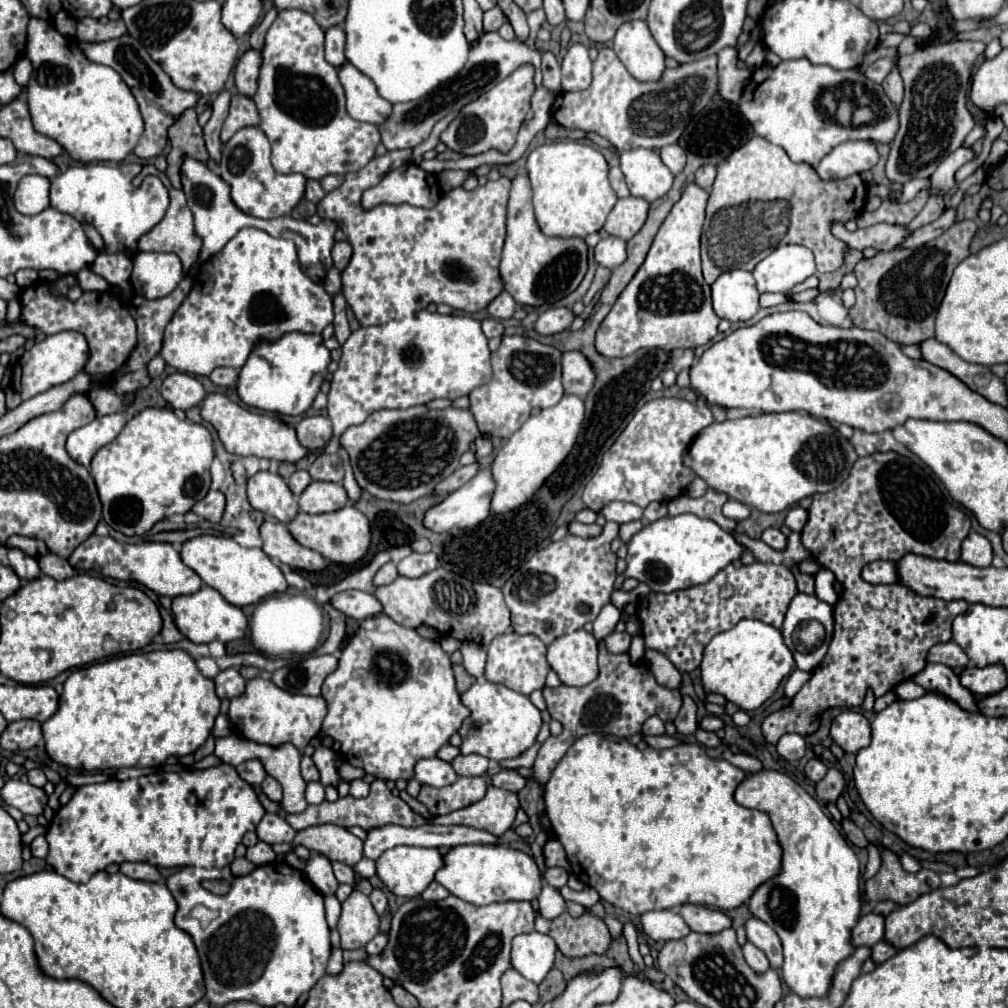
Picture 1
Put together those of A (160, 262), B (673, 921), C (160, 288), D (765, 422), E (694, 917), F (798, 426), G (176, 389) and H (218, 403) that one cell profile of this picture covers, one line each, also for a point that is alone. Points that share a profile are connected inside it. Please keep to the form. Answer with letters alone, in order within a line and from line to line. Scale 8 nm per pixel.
A C
B
D F
E
G
H

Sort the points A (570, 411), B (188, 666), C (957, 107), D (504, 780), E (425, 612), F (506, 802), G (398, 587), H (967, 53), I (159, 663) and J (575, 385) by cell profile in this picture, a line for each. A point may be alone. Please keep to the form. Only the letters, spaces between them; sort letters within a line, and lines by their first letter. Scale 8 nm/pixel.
A
B I
C H
D
E G
F
J

